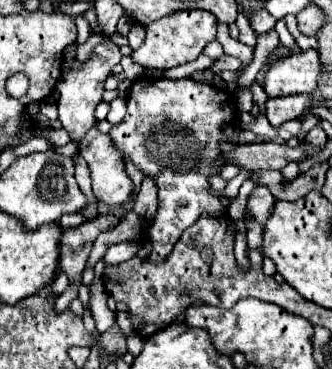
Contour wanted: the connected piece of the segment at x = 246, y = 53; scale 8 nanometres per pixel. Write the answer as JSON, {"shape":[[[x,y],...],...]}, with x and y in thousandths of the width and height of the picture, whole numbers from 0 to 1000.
{"shape":[[[696,108],[690,125],[696,125],[696,146],[714,152],[714,157],[726,157],[732,179],[750,179],[756,173],[756,157],[762,157],[762,130],[756,125],[720,119],[720,108]]]}

